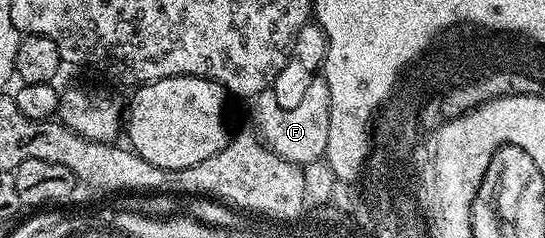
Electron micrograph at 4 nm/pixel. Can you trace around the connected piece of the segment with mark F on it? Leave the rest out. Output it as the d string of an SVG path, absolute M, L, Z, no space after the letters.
M318 74L308 84L302 101L292 110L280 109L273 104L268 104L268 107L256 105L254 120L258 123L256 132L259 139L282 160L292 161L299 165L319 161L324 156L326 142L328 142L329 110L323 100L324 93L325 77Z

